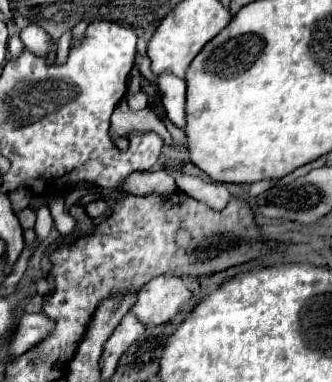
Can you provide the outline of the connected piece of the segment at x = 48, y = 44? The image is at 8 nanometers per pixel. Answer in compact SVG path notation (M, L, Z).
M30 24L26 26L22 32L20 32L20 38L24 42L26 48L30 48L34 54L38 56L48 56L56 44L54 38L50 38L40 26L36 24Z

